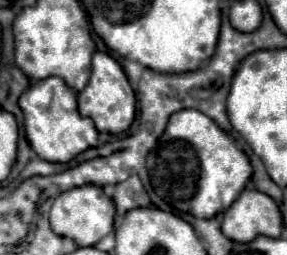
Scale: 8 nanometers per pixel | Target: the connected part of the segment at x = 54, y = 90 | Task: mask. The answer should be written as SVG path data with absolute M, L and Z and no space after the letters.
M45 78L33 82L19 98L19 106L25 116L25 134L31 148L39 158L47 162L69 162L77 154L97 144L97 128L89 118L81 118L77 112L77 92L73 92L61 78Z

